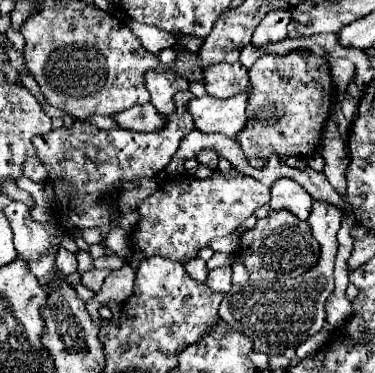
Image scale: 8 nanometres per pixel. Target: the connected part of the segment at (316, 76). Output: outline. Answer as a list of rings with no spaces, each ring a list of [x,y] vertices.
[[[306,50],[306,54],[290,52],[288,56],[264,54],[250,68],[250,84],[252,84],[252,92],[248,98],[248,104],[250,104],[248,122],[242,128],[242,132],[236,136],[236,140],[242,144],[242,150],[248,162],[254,168],[264,168],[272,154],[298,156],[298,158],[306,158],[314,154],[320,146],[322,126],[330,116],[332,104],[336,104],[336,90],[330,74],[330,64],[326,62],[326,58],[314,54],[312,50]]]

